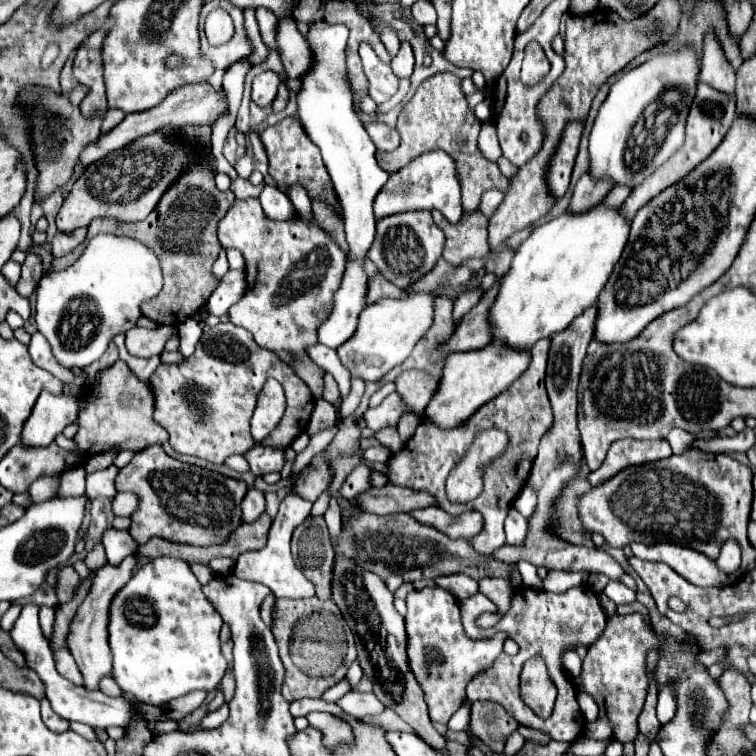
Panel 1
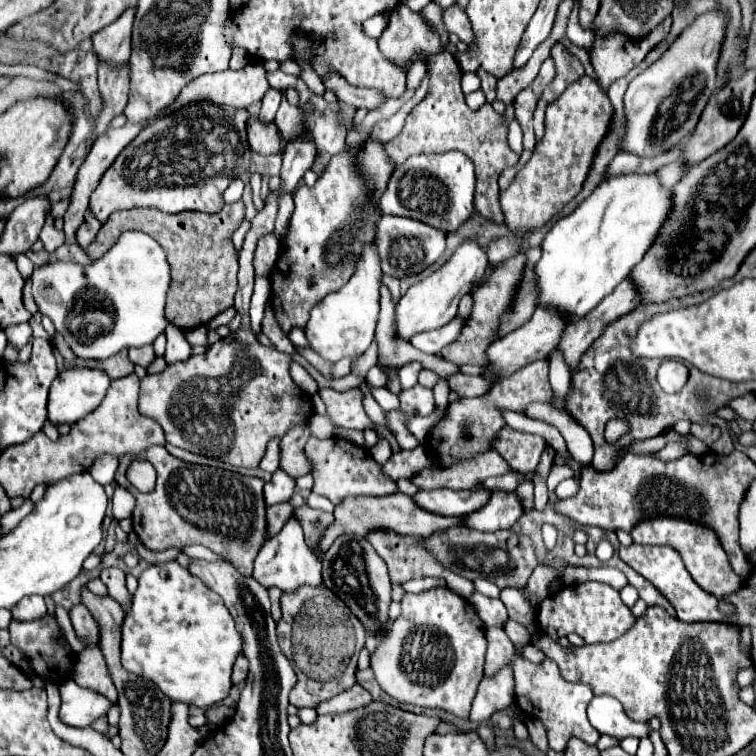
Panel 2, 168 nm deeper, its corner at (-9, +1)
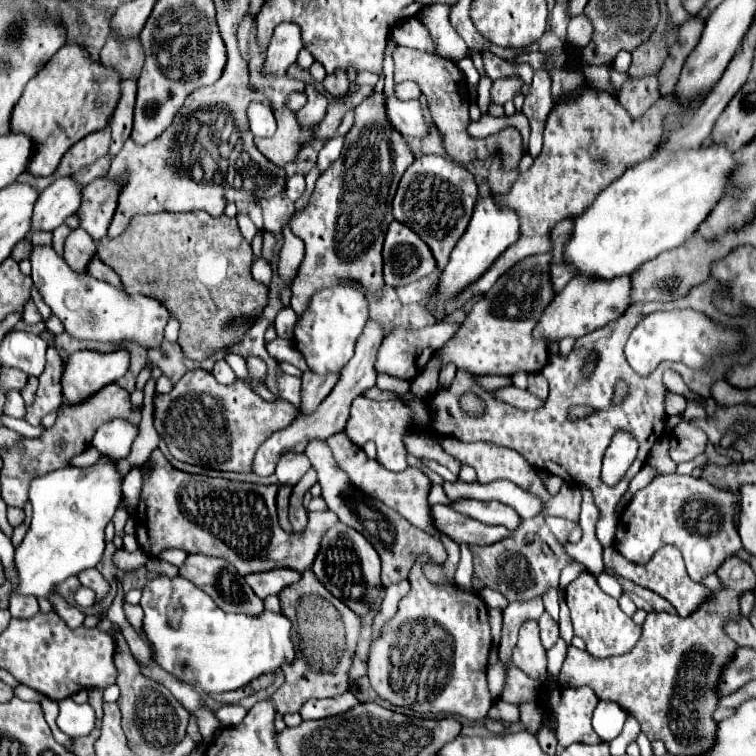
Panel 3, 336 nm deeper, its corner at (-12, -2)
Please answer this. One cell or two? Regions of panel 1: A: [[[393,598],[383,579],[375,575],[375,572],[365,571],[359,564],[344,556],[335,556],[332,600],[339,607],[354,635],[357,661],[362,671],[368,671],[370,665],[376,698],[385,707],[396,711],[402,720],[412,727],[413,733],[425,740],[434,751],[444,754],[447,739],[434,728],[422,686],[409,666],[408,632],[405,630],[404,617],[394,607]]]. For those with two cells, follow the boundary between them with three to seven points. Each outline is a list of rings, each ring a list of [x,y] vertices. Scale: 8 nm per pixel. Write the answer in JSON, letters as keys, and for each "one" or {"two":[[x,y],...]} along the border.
{"A":"one"}

